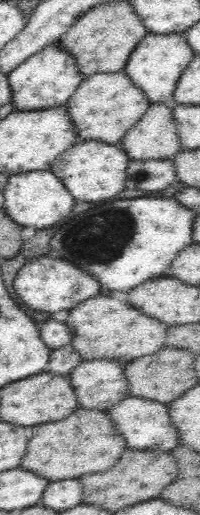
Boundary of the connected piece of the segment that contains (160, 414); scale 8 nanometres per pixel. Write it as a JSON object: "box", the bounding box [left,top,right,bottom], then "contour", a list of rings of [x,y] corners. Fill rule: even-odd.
{"box":[106,397,179,451],"contour":[[[126,397],[115,407],[106,410],[109,417],[115,421],[117,429],[123,433],[127,447],[131,449],[161,449],[169,451],[179,445],[177,441],[177,429],[173,427],[169,419],[169,409],[163,403],[155,403],[149,399],[137,399],[137,397]]]}

